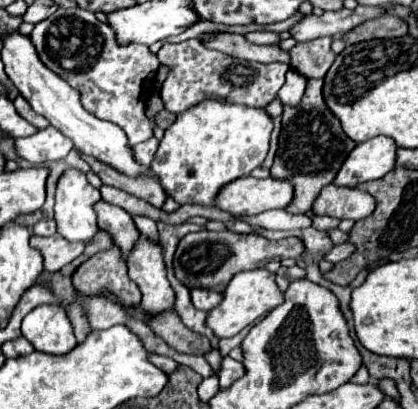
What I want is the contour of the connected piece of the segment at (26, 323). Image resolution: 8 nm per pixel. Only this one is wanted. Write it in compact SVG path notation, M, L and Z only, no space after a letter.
M42 305L42 309L28 313L22 321L22 335L40 353L64 355L76 347L66 309L54 309L54 305Z

